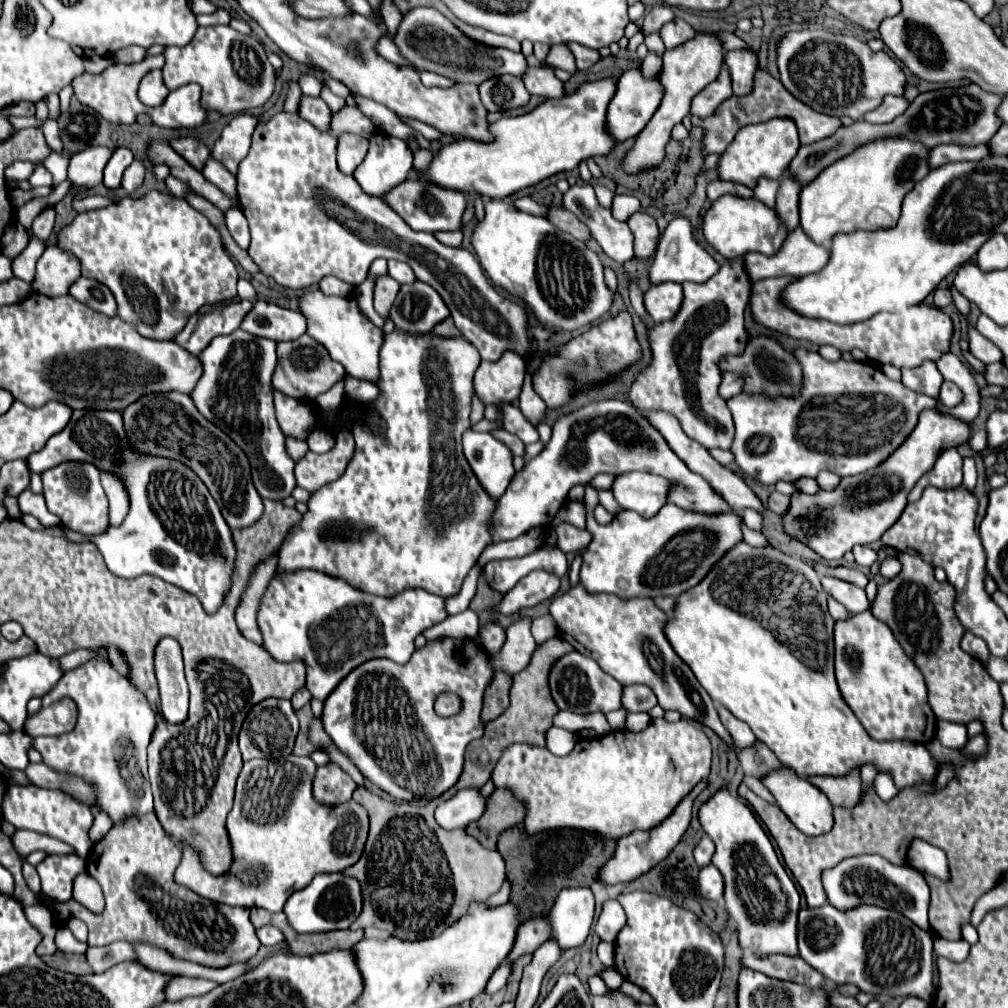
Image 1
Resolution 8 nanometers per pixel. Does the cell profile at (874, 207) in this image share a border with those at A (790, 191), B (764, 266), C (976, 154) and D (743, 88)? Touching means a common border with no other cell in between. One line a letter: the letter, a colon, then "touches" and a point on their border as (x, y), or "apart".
A: touches (798, 206)
B: touches (810, 238)
C: touches (927, 160)
D: apart

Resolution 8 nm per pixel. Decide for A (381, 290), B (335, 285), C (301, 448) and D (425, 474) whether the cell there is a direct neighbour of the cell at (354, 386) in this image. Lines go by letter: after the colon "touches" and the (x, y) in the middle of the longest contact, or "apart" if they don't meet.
A: apart
B: apart
C: apart
D: touches (379, 390)

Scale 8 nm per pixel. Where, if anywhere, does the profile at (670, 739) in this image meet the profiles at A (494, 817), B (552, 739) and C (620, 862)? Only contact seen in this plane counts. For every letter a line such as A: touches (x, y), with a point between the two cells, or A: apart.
A: touches (517, 801)
B: touches (563, 755)
C: touches (666, 818)

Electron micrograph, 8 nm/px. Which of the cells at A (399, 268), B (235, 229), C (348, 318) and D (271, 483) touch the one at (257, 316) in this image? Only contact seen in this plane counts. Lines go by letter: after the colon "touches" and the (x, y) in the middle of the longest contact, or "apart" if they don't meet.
A: apart
B: apart
C: touches (306, 320)
D: touches (257, 335)

